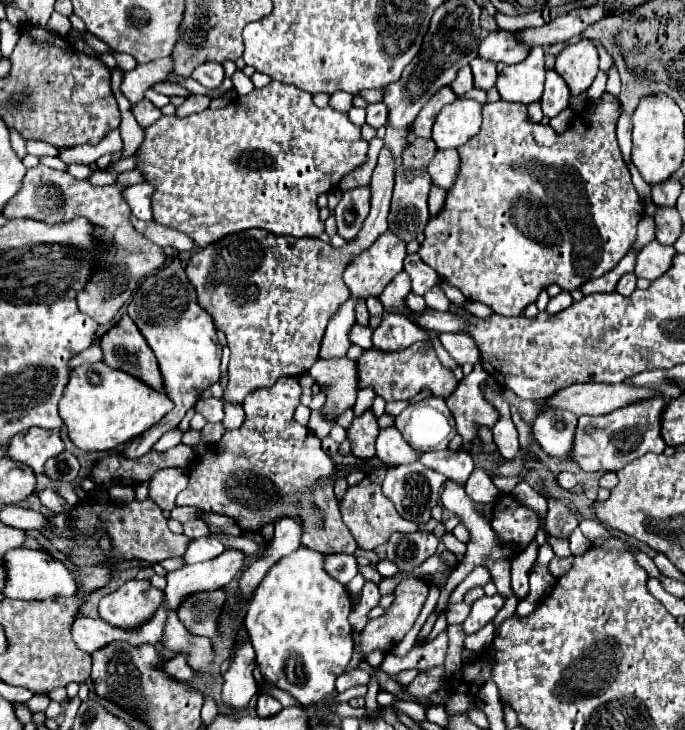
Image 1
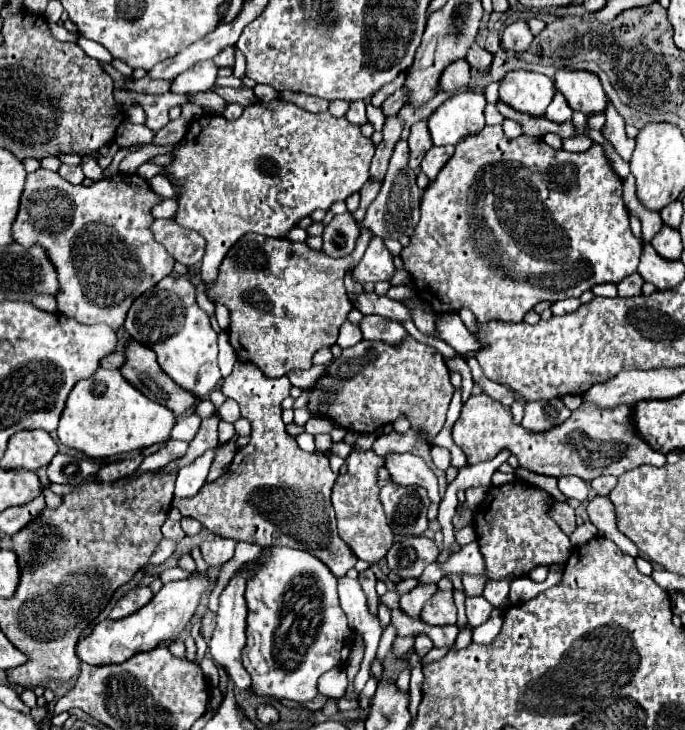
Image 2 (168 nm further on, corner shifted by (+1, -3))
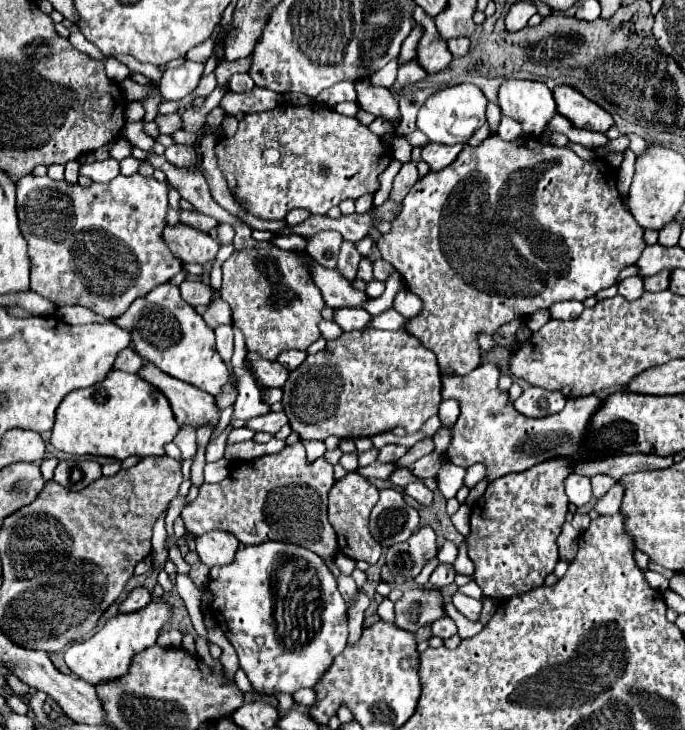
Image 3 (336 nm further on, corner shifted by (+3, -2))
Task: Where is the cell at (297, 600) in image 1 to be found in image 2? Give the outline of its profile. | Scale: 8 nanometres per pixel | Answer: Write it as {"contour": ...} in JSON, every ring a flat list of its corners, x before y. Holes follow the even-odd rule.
{"contour":[[265,548,261,556,261,566,257,568,255,576,249,580,245,590,249,616,247,616,247,650,243,650,243,660,247,662,247,670,253,678,253,690,257,696,271,696,271,698,287,698,295,702,309,702,313,700,317,690,317,680,327,670,337,666,345,666,355,632,347,624,347,616,339,604,337,594,337,578,327,570,327,566,305,550,293,548],[259,638,259,656,249,656,249,649]]}

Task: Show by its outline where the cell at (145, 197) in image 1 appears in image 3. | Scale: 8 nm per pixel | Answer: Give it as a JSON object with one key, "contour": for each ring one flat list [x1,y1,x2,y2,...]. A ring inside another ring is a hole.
{"contour":[[181,211,179,213,181,217,181,223,187,223,195,229,205,229,205,231,211,231,213,227,217,227,217,221,213,217,205,217,203,213,199,211]]}

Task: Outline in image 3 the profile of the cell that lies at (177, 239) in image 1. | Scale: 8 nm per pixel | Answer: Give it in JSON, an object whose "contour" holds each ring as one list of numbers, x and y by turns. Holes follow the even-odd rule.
{"contour":[[181,223,177,227,165,227,165,241,177,259,183,263,211,263,219,251,219,245,205,233]]}

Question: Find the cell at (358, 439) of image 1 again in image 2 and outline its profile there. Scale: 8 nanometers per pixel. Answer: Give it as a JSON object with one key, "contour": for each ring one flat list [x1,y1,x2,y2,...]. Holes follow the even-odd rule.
{"contour":[[353,448,353,452,347,458,351,478,337,480,331,494,331,502,337,512,339,536,355,552,355,556,365,562,377,562,379,558,383,558,395,540,395,534,387,522,383,504,379,500,379,486,377,486,379,466,383,466,383,458,377,456,373,450]]}

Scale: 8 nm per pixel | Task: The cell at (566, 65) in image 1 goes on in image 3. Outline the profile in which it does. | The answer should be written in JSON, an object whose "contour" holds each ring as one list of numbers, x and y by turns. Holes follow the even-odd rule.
{"contour":[[567,85,555,87,553,97,557,103,557,113,567,117,573,123,573,127,599,133,605,133,613,127,613,117,605,109,593,105,589,99,581,97,581,93,567,89]]}

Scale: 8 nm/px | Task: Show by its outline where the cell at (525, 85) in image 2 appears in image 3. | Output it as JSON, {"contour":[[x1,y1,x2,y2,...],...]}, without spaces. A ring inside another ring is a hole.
{"contour":[[507,79,499,89,499,107,505,117,521,123,523,135,539,137,553,119,555,99,545,83]]}

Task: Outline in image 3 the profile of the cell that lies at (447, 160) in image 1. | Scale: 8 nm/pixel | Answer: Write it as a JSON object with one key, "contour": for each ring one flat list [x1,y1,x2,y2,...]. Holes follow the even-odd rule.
{"contour":[[427,143,427,145,423,147,423,151,421,151,421,157,423,157,425,163,429,163,429,167,431,167,433,171,439,171,439,169,451,165,451,163,457,159,457,155,461,153,461,149,463,149,461,143,457,143,457,145]]}

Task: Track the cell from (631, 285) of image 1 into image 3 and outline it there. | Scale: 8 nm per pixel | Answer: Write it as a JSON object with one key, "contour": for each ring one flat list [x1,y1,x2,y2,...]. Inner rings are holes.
{"contour":[[629,277,619,283,619,295,623,295,627,301,635,301,643,295,643,279,641,277]]}

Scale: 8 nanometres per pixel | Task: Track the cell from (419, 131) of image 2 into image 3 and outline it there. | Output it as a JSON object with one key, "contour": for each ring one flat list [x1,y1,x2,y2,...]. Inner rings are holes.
{"contour":[[415,147,413,149,413,161,405,163,401,167,401,171,397,173,395,181,393,181,393,189,389,193,389,199,395,201,395,203,401,203,403,197,409,193,409,189,419,181,419,175,417,175,417,161,421,159,421,149]]}

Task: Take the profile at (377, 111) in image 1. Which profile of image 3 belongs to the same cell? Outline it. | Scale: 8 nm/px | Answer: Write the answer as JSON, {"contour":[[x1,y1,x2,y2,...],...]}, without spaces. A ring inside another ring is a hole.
{"contour":[[413,59,413,61,409,61,409,63,405,63,405,65,399,67,399,75,397,75,397,81,395,81,395,85,391,87,391,91,397,93,401,87,411,85,411,83,417,83,417,81,421,81,425,75,427,75,425,69,421,69,421,65]]}

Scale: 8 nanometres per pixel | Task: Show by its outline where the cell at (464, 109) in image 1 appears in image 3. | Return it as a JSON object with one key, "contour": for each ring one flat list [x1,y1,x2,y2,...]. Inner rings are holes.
{"contour":[[459,83,453,87,445,87,433,93,431,97,427,97,423,107,419,109,417,129,421,129,433,143,443,143,443,145,465,143,485,123,485,107,487,107,487,97,477,85]]}

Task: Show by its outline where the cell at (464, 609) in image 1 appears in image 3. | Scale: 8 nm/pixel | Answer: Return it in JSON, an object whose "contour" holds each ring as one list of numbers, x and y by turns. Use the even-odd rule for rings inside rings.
{"contour":[[417,587,405,591,395,603,395,625,405,631,417,631,419,627,437,621,443,613,443,597,439,591]]}

